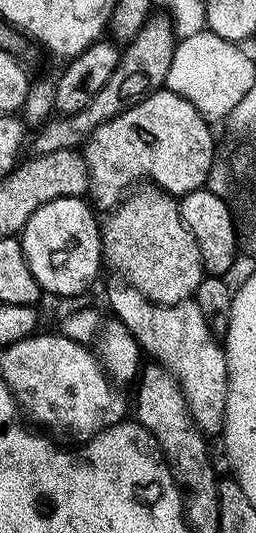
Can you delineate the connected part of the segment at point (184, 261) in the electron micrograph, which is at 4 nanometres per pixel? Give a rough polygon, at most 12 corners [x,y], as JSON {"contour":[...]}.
{"contour":[[143,186],[102,221],[106,267],[154,303],[205,273],[179,200]]}

